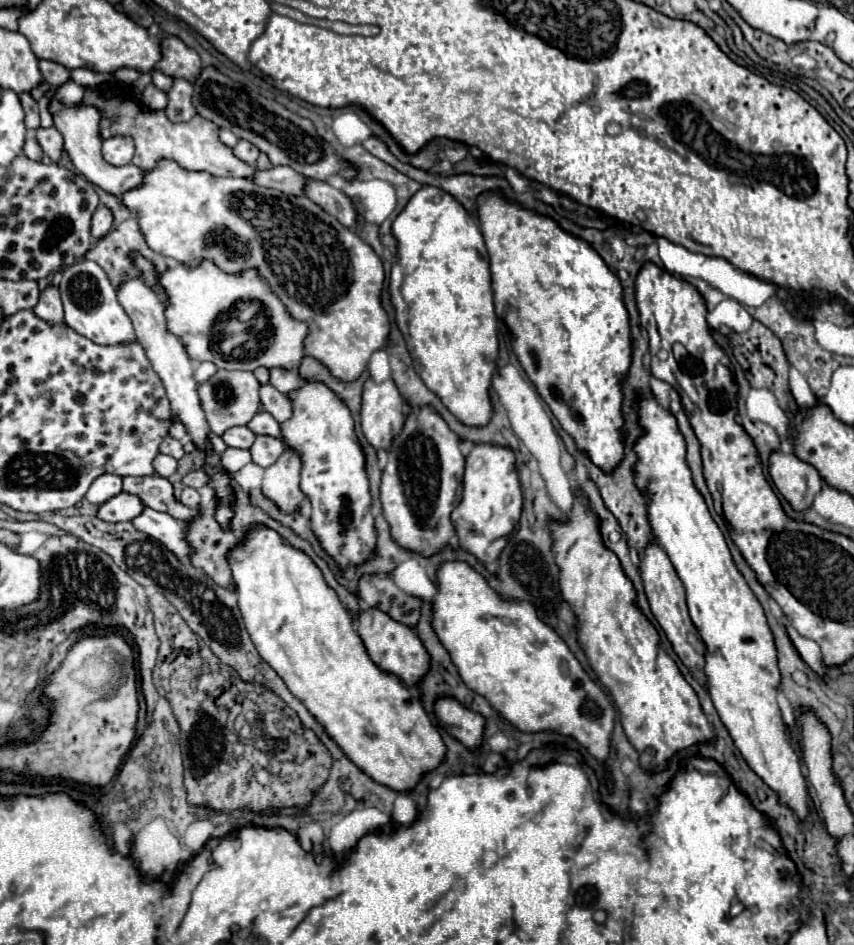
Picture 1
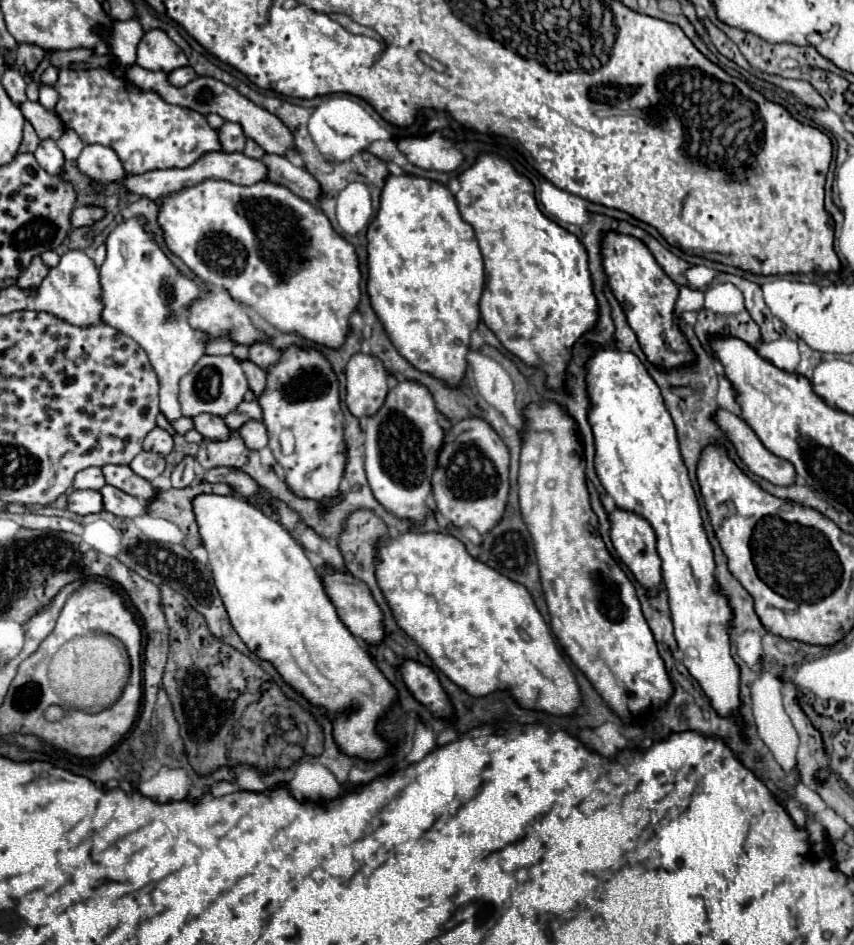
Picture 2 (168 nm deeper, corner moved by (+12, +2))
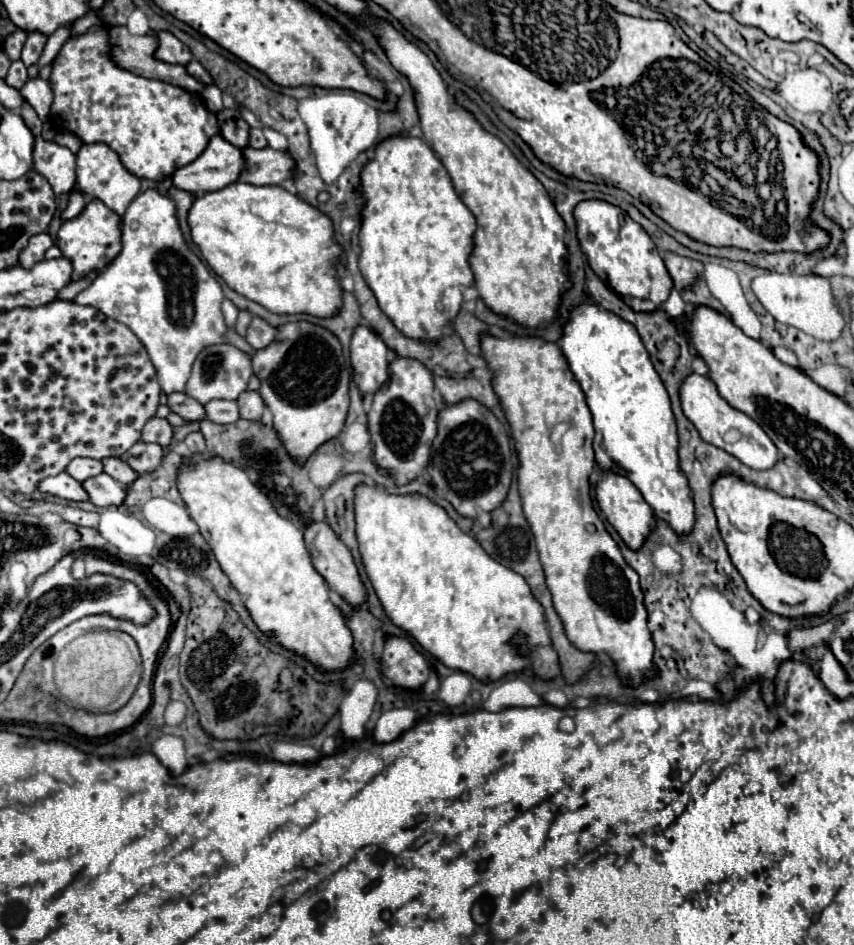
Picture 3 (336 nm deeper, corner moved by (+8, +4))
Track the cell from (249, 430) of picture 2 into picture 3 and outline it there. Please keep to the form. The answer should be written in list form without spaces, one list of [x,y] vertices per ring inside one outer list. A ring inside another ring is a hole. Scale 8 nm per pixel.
[[[244,392],[238,398],[238,406],[240,406],[240,416],[248,418],[250,422],[260,422],[262,420],[262,412],[264,412],[264,400],[258,392]]]

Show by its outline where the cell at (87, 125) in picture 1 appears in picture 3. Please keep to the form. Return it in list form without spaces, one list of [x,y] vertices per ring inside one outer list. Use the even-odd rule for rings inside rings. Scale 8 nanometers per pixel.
[[[214,136],[208,144],[208,148],[204,150],[204,154],[200,154],[200,158],[196,158],[196,162],[182,166],[180,170],[176,170],[176,174],[172,174],[172,184],[178,190],[186,190],[194,196],[202,194],[202,192],[214,192],[214,190],[222,190],[224,186],[236,182],[240,178],[244,170],[244,154],[240,148],[228,144],[222,136]]]

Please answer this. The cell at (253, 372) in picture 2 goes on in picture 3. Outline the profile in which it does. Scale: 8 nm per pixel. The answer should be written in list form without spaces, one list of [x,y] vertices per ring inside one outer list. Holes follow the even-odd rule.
[[[146,190],[130,202],[130,206],[122,218],[122,250],[120,250],[120,254],[98,274],[98,278],[86,290],[82,290],[74,298],[76,304],[92,306],[92,308],[100,310],[102,314],[106,314],[108,318],[116,318],[116,322],[128,326],[136,334],[136,338],[140,338],[140,342],[144,344],[144,348],[158,372],[158,382],[166,394],[186,390],[192,362],[196,360],[196,354],[200,354],[200,350],[204,350],[204,346],[228,342],[228,344],[236,346],[238,350],[242,350],[244,354],[248,354],[248,358],[252,358],[252,354],[254,354],[252,346],[248,346],[248,342],[242,336],[238,336],[234,328],[224,324],[224,318],[220,312],[222,300],[224,300],[224,296],[222,296],[222,288],[220,288],[218,280],[210,274],[206,262],[196,252],[192,252],[184,242],[184,236],[182,236],[178,220],[176,220],[174,202],[168,196],[158,194],[156,190]]]

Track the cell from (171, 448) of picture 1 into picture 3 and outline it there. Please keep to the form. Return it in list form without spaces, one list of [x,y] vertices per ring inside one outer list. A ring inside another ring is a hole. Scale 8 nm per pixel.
[[[152,418],[146,422],[142,430],[142,442],[156,442],[162,448],[166,448],[172,442],[172,434],[174,434],[174,428],[166,418]]]

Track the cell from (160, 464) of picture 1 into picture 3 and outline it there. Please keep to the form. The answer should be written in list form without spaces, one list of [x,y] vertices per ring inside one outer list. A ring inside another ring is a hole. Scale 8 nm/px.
[[[136,442],[122,454],[122,460],[138,474],[152,474],[152,470],[160,466],[160,458],[164,458],[164,450],[158,444],[146,442]]]

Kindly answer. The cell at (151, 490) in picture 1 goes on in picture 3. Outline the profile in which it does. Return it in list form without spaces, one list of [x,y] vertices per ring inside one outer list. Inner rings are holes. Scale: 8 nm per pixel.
[[[104,458],[102,464],[104,464],[104,472],[110,474],[120,484],[128,486],[128,482],[134,482],[138,478],[138,474],[120,458]]]

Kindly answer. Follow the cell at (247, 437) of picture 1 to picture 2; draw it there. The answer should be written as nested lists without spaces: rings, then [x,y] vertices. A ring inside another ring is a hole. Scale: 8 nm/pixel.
[[[198,414],[192,420],[194,420],[194,428],[204,438],[210,438],[210,440],[224,440],[224,436],[228,436],[228,432],[230,432],[230,428],[224,424],[224,420],[214,414]]]

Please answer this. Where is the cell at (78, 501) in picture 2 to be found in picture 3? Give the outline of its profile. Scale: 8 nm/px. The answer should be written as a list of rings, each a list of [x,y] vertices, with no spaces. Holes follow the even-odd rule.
[[[62,472],[58,476],[42,480],[40,482],[40,492],[48,492],[52,496],[74,500],[74,502],[86,502],[86,500],[90,500],[88,492],[84,490],[84,486],[80,482],[76,482],[68,472]]]

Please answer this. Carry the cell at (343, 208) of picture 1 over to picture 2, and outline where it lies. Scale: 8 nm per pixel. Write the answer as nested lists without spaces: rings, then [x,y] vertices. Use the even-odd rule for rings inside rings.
[[[264,154],[262,162],[268,168],[266,178],[270,182],[280,184],[288,188],[292,194],[316,204],[316,192],[320,192],[320,184],[316,184],[316,180],[312,180],[312,176],[304,172],[304,168],[290,164],[284,156],[272,156],[272,154]]]

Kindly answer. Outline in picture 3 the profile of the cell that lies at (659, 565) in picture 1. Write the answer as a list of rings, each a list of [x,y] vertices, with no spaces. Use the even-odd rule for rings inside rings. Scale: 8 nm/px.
[[[602,472],[602,480],[596,486],[596,500],[598,500],[600,510],[608,518],[608,522],[616,528],[616,532],[620,534],[620,538],[626,542],[630,550],[642,548],[642,544],[652,534],[652,530],[656,530],[656,518],[654,518],[652,508],[646,504],[642,494],[636,490],[636,486],[626,476]]]

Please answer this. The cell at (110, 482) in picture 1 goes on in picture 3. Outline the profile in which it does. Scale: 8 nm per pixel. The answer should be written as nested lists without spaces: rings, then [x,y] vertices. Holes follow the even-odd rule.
[[[74,458],[68,464],[66,472],[72,478],[76,478],[78,482],[84,482],[84,480],[88,480],[92,476],[98,476],[102,472],[102,462],[100,460],[94,460],[94,458]]]

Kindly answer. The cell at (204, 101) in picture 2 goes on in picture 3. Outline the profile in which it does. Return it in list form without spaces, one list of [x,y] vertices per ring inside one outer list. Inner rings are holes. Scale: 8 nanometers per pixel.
[[[112,26],[108,28],[108,40],[110,40],[110,58],[116,62],[116,66],[132,72],[132,74],[138,74],[138,76],[144,76],[144,78],[156,78],[156,80],[162,80],[162,82],[170,82],[174,86],[180,86],[192,94],[200,94],[206,86],[192,78],[184,66],[176,66],[176,64],[166,64],[166,62],[160,62],[160,60],[154,60],[152,52],[156,50],[156,38],[154,36],[134,36],[128,32],[126,26]]]

